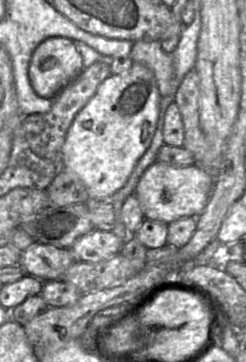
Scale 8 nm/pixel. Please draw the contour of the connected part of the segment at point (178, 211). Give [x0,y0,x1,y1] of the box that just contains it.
[134,161,213,225]

